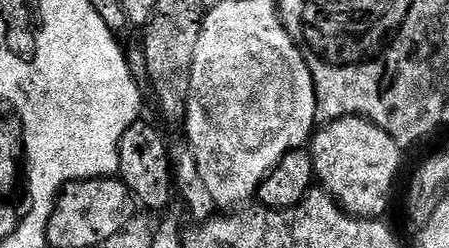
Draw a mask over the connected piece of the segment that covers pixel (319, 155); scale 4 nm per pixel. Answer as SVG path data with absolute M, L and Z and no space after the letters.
M340 118L321 125L310 139L315 181L357 218L380 220L388 210L388 197L400 170L402 147L367 118Z

